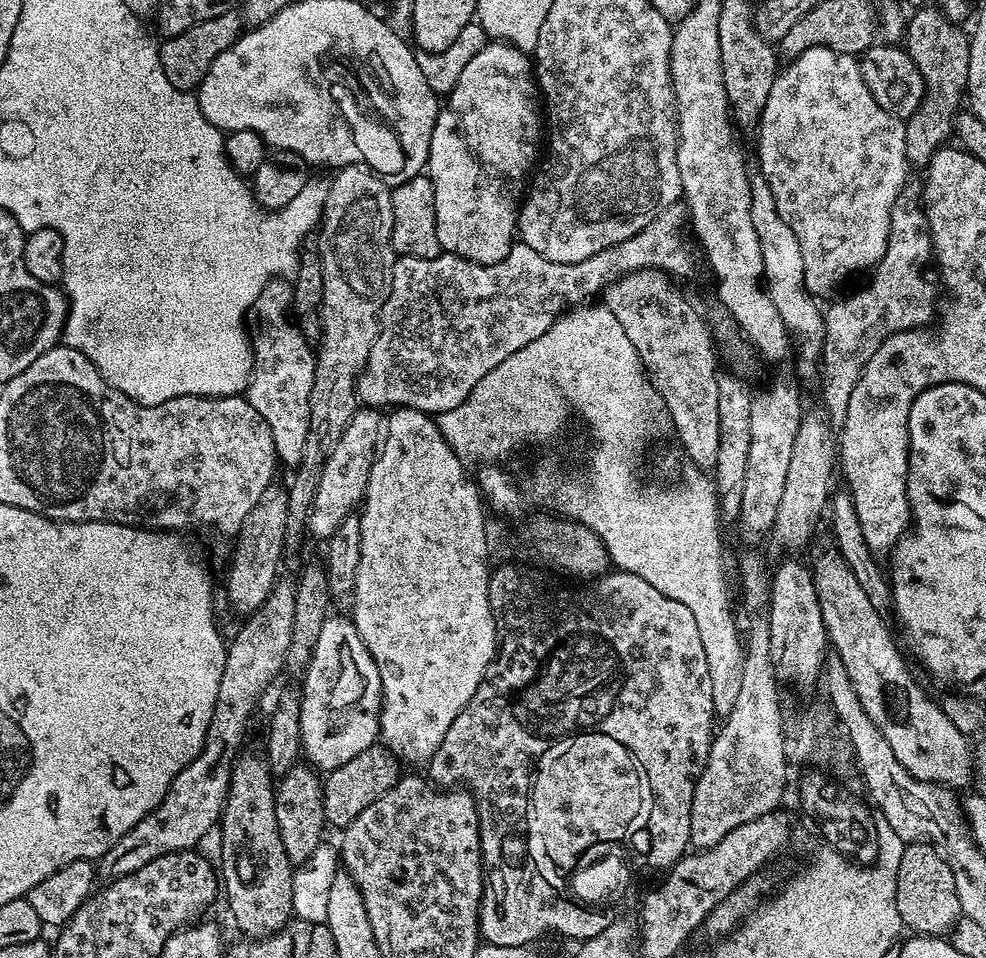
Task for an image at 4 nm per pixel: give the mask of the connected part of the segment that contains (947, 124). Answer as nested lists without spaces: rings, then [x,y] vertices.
[[[935,6],[917,8],[907,17],[902,44],[918,66],[927,88],[927,96],[918,110],[904,120],[909,165],[927,166],[932,155],[953,139],[954,121],[970,78],[970,36],[960,28],[963,27],[957,21],[948,19],[946,13]]]

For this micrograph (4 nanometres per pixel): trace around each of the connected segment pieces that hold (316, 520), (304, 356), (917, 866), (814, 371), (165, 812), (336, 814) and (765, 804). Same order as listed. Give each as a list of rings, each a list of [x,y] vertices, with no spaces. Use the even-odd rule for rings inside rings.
[[[367,406],[357,407],[350,422],[342,430],[342,438],[338,438],[334,450],[330,450],[330,458],[324,460],[316,497],[312,503],[312,513],[308,515],[307,531],[313,532],[320,542],[327,541],[337,526],[361,507],[381,440],[381,413]]]
[[[273,278],[252,304],[252,373],[248,379],[246,399],[258,414],[262,414],[276,447],[277,461],[281,465],[299,466],[310,426],[310,390],[314,386],[316,355],[291,312],[292,287],[287,279]]]
[[[904,844],[898,862],[898,878],[896,879],[896,905],[901,925],[909,928],[909,933],[917,936],[943,937],[951,933],[962,913],[958,902],[958,890],[954,886],[954,874],[950,874],[950,866],[928,844]]]
[[[759,174],[753,175],[749,184],[750,222],[754,222],[754,230],[758,233],[758,246],[762,246],[762,283],[789,333],[795,339],[796,336],[800,339],[800,349],[796,352],[796,368],[800,371],[801,378],[815,381],[818,376],[820,351],[824,345],[824,312],[816,305],[819,304],[817,297],[809,292],[804,281],[802,246],[798,246],[794,230],[790,230],[790,226],[786,226],[786,222],[782,220],[782,214],[778,214],[774,206],[774,194],[770,194],[766,178]]]
[[[277,579],[266,602],[243,621],[236,637],[227,641],[226,666],[222,670],[222,682],[218,682],[218,698],[214,698],[214,712],[210,714],[210,726],[202,750],[170,782],[164,801],[153,812],[148,812],[98,861],[98,872],[109,881],[134,874],[146,862],[162,858],[167,852],[187,852],[217,827],[224,800],[228,796],[228,782],[232,777],[232,763],[242,750],[244,731],[256,706],[256,699],[272,684],[276,675],[284,672],[287,650],[290,649],[291,630],[294,623],[296,585],[290,579]]]
[[[373,746],[362,750],[362,754],[350,758],[350,762],[338,766],[333,772],[327,773],[322,780],[325,821],[331,827],[333,824],[337,830],[347,828],[350,822],[354,822],[354,818],[358,818],[358,814],[362,814],[362,810],[366,810],[366,806],[370,806],[370,802],[382,798],[386,790],[394,787],[402,775],[399,767],[401,765],[393,759],[387,748]]]
[[[748,552],[741,558],[740,572],[740,588],[744,591],[744,597],[740,600],[740,606],[738,602],[735,618],[737,629],[746,633],[742,640],[744,645],[742,687],[738,690],[738,699],[734,702],[734,710],[719,725],[718,731],[713,735],[708,760],[696,780],[693,805],[690,807],[689,836],[691,847],[696,850],[718,846],[718,842],[722,842],[722,838],[726,838],[726,834],[738,830],[738,826],[742,826],[759,816],[764,816],[767,812],[777,811],[781,807],[780,799],[784,796],[784,787],[788,784],[790,763],[784,753],[786,730],[784,726],[781,727],[780,696],[776,690],[778,677],[770,658],[770,630],[768,629],[768,606],[766,603],[770,580],[766,572],[764,576],[764,560],[756,552]]]

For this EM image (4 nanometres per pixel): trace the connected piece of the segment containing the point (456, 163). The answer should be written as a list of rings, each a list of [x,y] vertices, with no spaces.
[[[489,42],[485,44],[482,50],[478,50],[478,54],[474,54],[474,58],[470,58],[470,62],[466,62],[462,74],[458,77],[458,82],[454,82],[454,90],[447,93],[438,118],[434,122],[434,134],[430,138],[430,154],[426,165],[426,175],[434,186],[434,218],[438,230],[438,242],[445,253],[461,256],[479,264],[493,264],[494,262],[502,262],[502,258],[506,258],[506,254],[512,249],[514,237],[518,232],[518,213],[522,197],[526,192],[526,181],[538,160],[536,147],[539,144],[541,147],[542,108],[538,103],[538,85],[534,79],[534,64],[529,53],[509,43]]]

